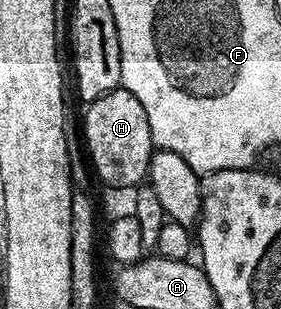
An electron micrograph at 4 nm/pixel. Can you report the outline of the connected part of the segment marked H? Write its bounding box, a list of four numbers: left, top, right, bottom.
[83,89,153,188]

